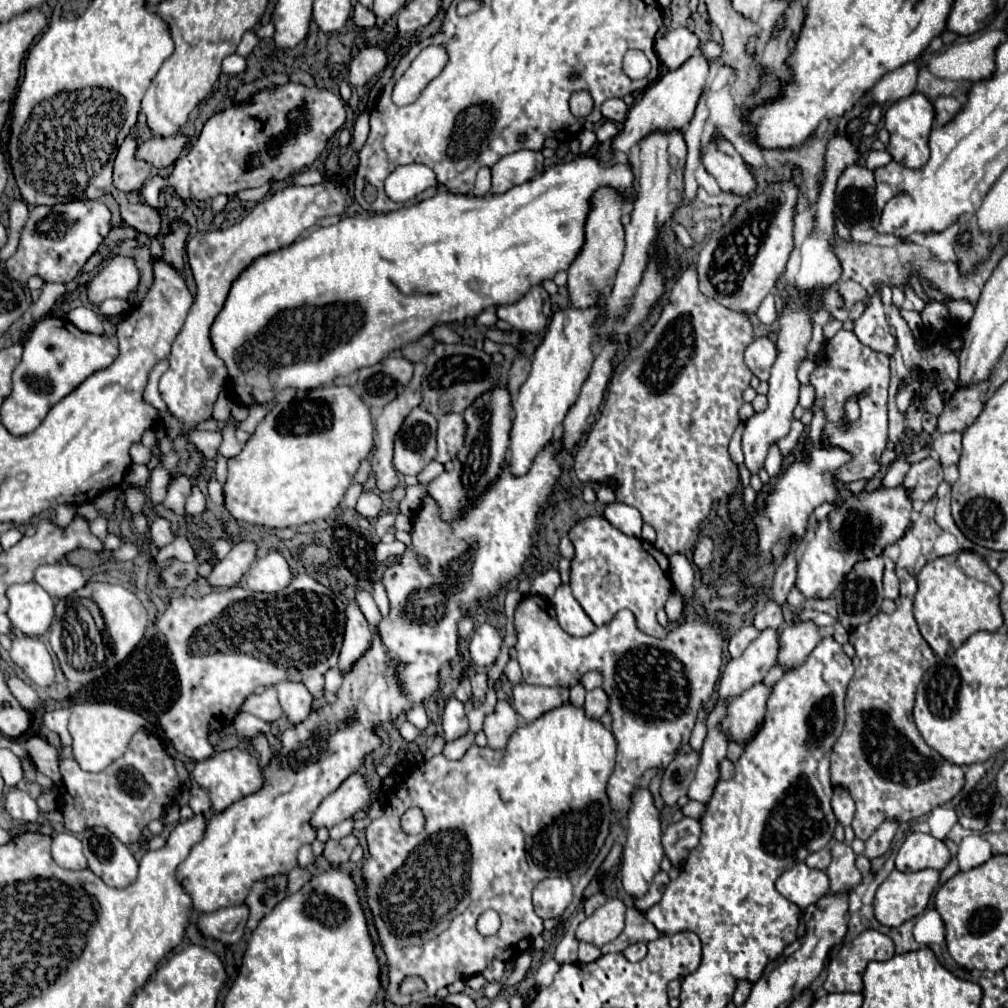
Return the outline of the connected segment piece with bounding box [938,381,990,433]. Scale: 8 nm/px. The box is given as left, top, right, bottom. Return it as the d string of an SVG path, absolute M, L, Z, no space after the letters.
M984 381L984 383L976 385L976 387L970 387L968 391L954 393L946 401L944 411L938 417L938 429L940 429L940 433L962 431L962 429L970 427L974 423L974 419L982 411L980 395L988 389L988 385L990 385L990 381Z

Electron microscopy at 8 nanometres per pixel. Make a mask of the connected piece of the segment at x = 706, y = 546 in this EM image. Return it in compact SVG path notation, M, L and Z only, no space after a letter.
M702 537L698 543L696 543L696 551L694 551L694 563L698 567L706 567L712 559L712 539L710 537Z

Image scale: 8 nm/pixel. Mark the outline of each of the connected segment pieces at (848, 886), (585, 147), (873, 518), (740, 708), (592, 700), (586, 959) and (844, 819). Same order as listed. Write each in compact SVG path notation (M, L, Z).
M832 843L832 863L826 869L830 879L830 895L848 893L862 881L862 873L854 865L854 851L846 843Z
M583 129L579 135L580 140L580 152L582 155L586 155L588 151L595 145L597 142L596 135L594 131L590 129Z
M880 487L872 493L862 491L860 495L852 495L846 503L838 505L824 521L820 521L818 529L814 531L814 537L810 537L804 547L804 553L798 561L798 577L796 577L796 587L800 589L800 593L806 599L828 599L856 561L860 561L862 557L868 559L868 557L880 555L886 545L902 537L904 529L910 523L910 513L912 513L912 503L906 497L906 491L902 487L894 487L894 489Z
M758 683L730 703L724 719L720 721L720 731L728 737L728 741L736 741L738 745L752 741L764 719L768 693L770 687Z
M602 687L586 693L584 709L586 709L586 715L592 717L592 719L600 719L608 711L608 695L604 693Z
M580 943L580 953L578 953L578 961L580 963L590 963L590 961L596 961L600 957L600 949L590 945L590 943Z
M834 787L832 809L834 809L836 819L842 823L842 827L848 827L852 823L852 819L854 819L854 801L844 787Z

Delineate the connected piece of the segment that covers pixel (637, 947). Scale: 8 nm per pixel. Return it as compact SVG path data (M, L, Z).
M634 943L634 945L628 945L624 949L624 955L626 955L628 961L640 961L640 959L646 957L646 951L648 951L646 943Z

